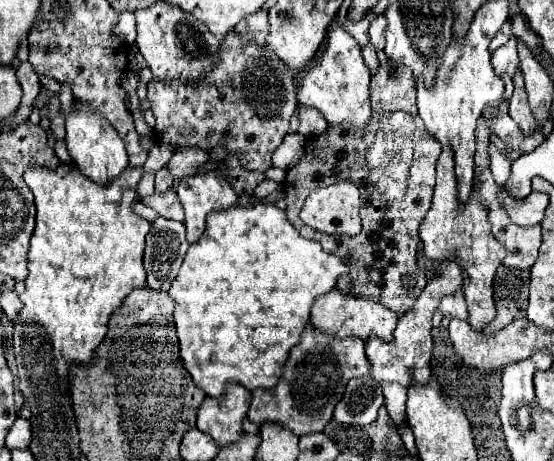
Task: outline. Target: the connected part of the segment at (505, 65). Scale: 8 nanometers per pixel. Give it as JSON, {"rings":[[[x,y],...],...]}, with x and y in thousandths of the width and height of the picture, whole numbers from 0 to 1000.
{"rings":[[[921,80],[903,106],[895,106],[888,115],[888,145],[895,154],[895,163],[917,158],[921,167],[928,167],[928,158],[939,150],[939,132],[935,132],[935,115],[931,115],[931,85]]]}

